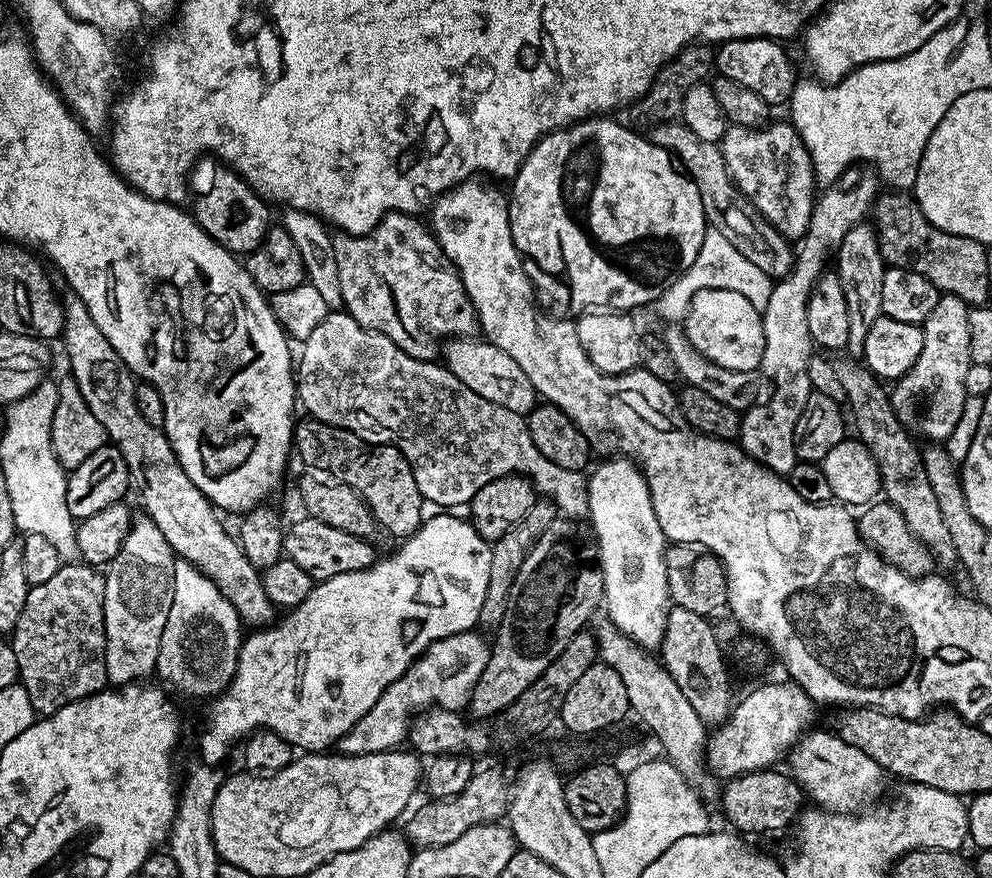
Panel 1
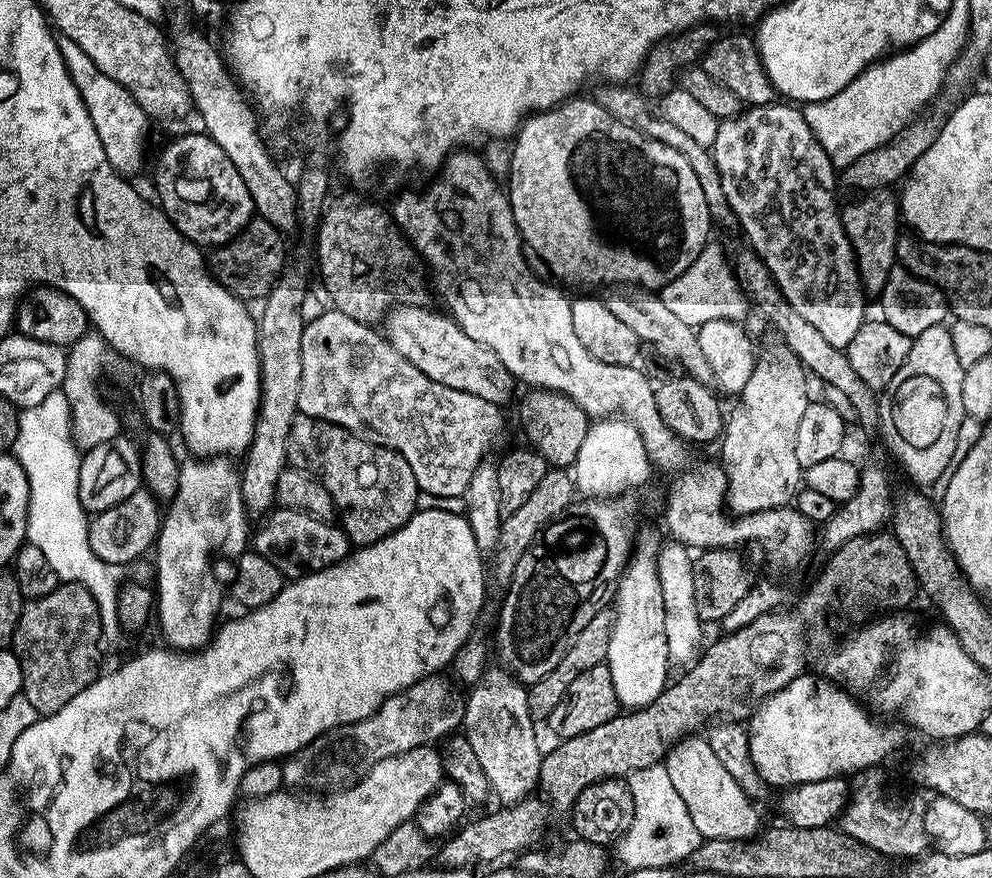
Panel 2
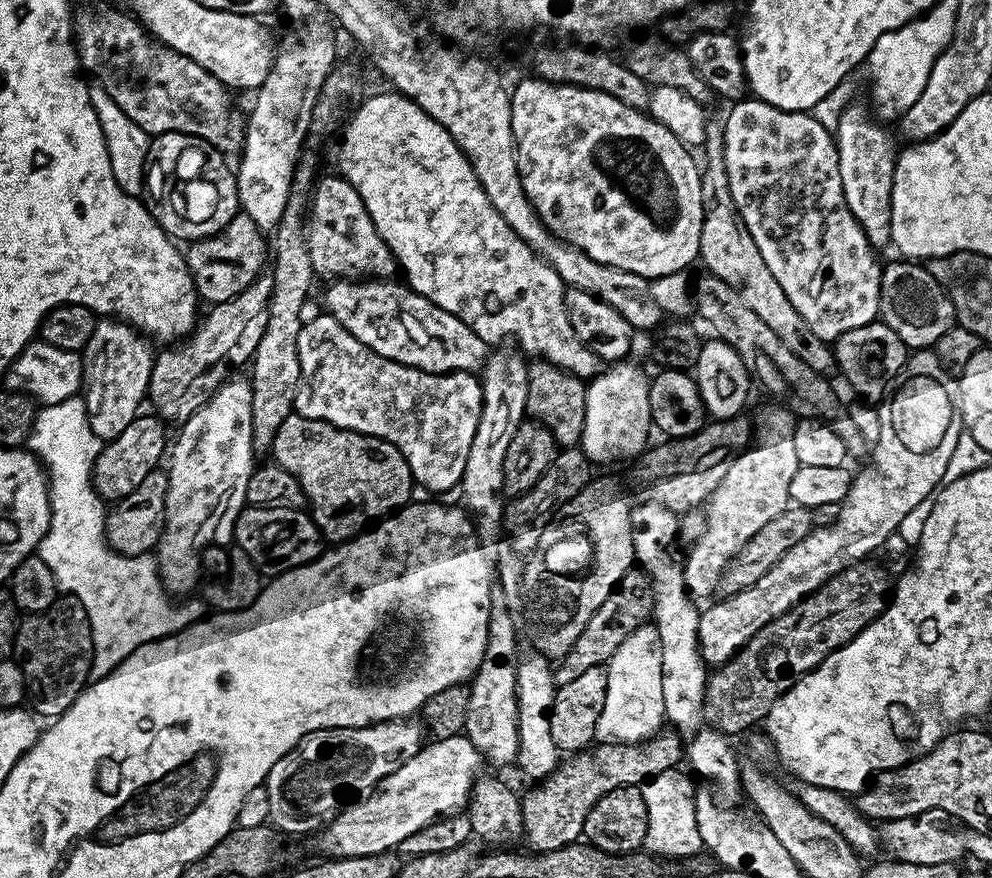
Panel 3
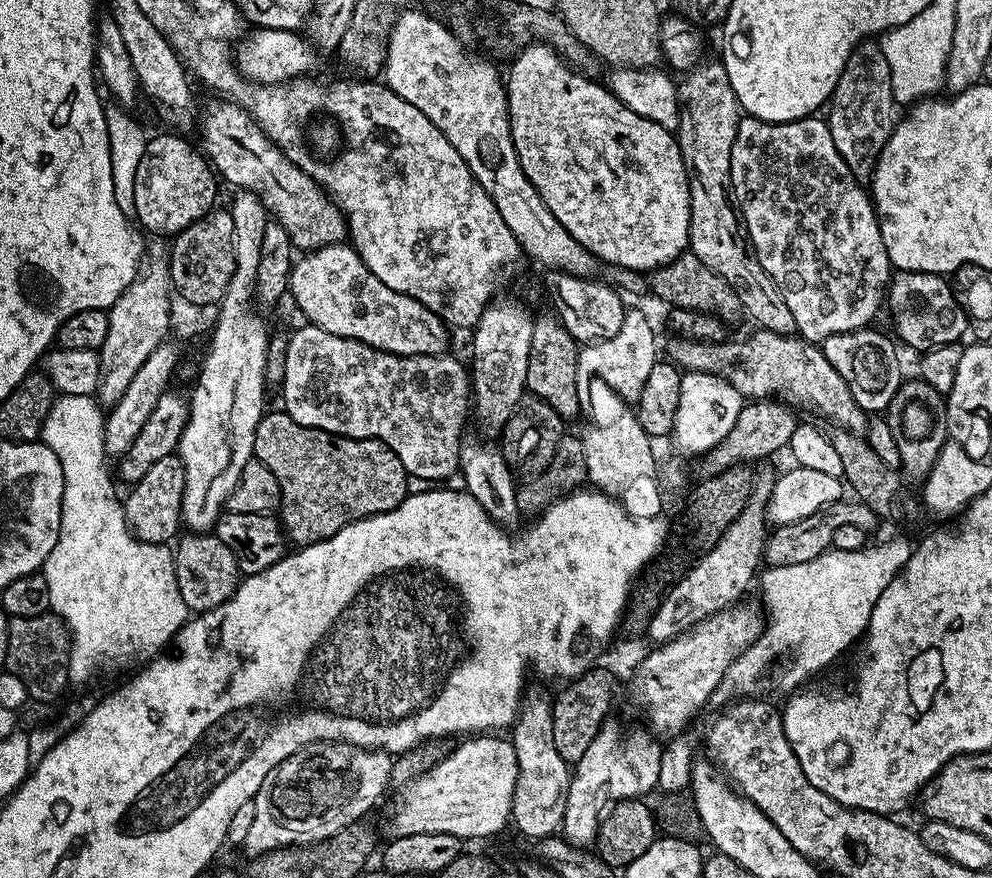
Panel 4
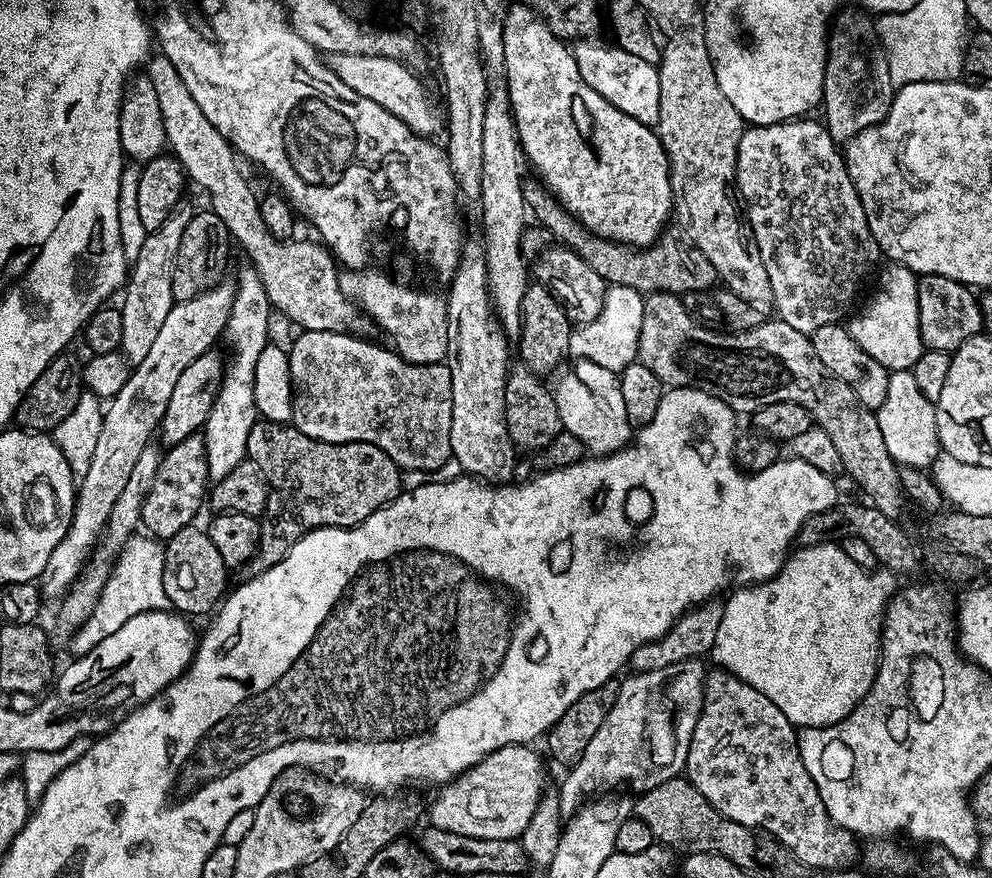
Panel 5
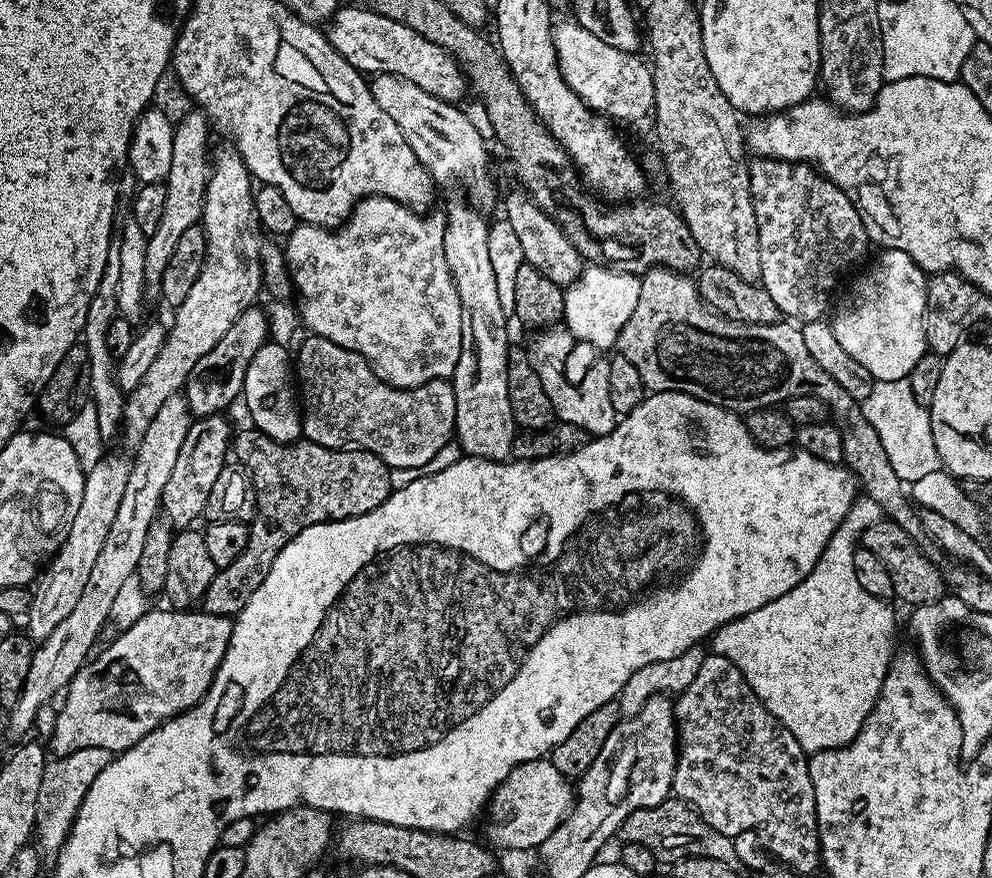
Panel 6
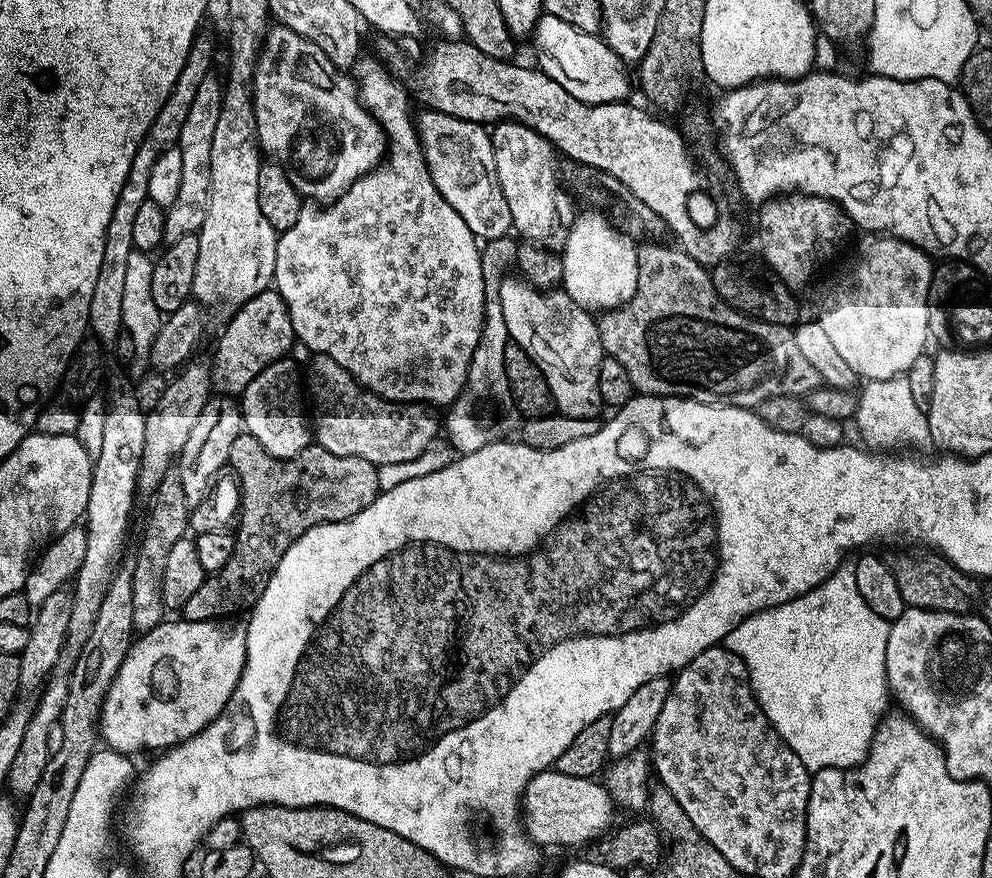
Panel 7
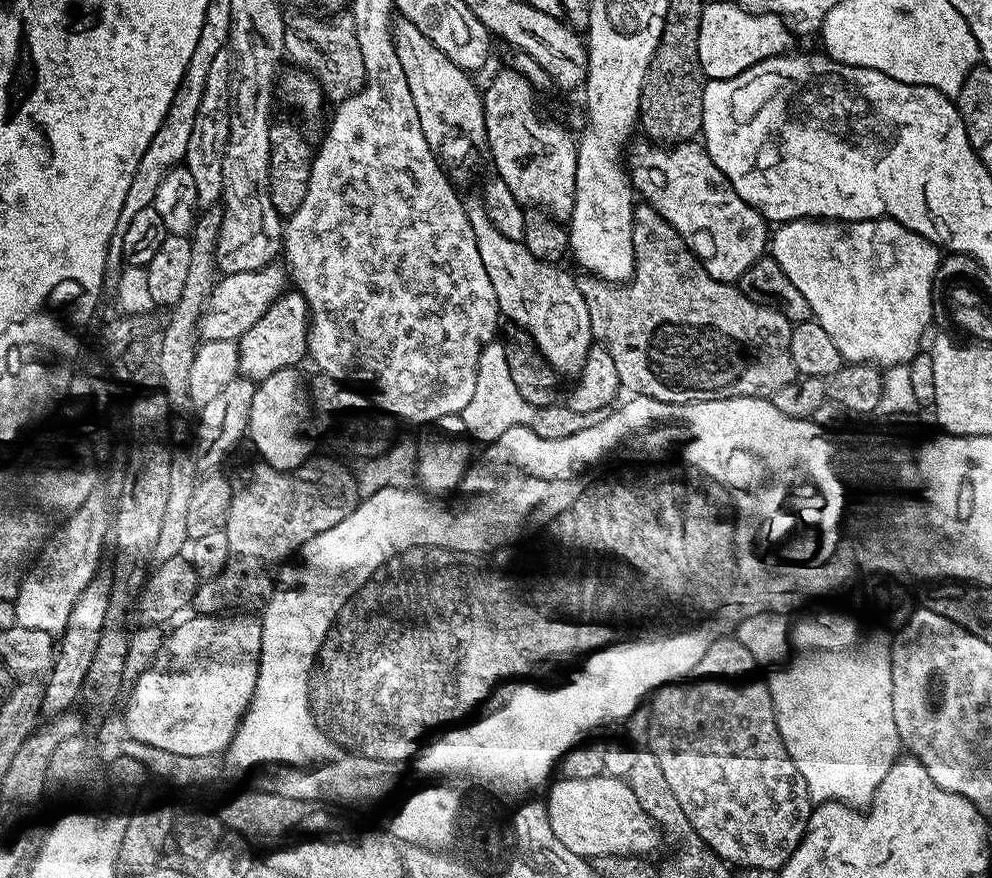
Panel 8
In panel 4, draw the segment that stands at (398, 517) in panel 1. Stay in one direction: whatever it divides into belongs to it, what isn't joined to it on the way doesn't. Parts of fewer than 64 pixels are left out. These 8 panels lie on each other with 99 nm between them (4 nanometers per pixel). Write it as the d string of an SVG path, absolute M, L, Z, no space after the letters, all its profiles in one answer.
M283 410L270 412L264 414L257 424L257 432L252 450L255 459L262 461L270 470L270 474L274 474L274 478L278 478L280 508L282 509L282 513L284 512L284 516L282 515L282 524L286 529L287 539L291 543L293 540L296 546L317 544L319 540L328 540L334 534L338 534L338 530L342 530L346 525L354 523L355 520L367 520L368 517L376 516L379 512L393 512L402 503L404 497L409 495L410 488L408 488L408 483L410 483L410 477L405 472L402 462L384 445L383 440L353 440L346 436L333 436L331 432L322 432L318 428L307 428L298 422L294 422L294 418L290 418L287 412Z

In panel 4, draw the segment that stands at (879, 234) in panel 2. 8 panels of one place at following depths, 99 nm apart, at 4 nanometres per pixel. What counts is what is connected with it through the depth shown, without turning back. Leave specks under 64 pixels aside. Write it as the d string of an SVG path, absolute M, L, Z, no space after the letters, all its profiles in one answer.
M861 42L850 54L842 74L832 91L832 99L826 105L826 123L838 154L857 178L871 177L876 168L876 159L886 146L894 127L892 115L898 105L892 93L890 62L882 54L879 43Z

